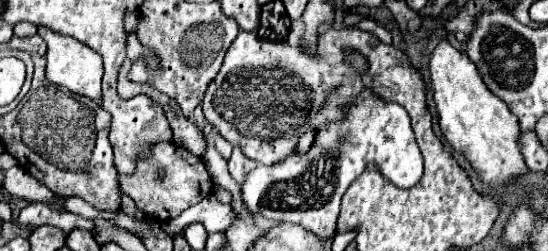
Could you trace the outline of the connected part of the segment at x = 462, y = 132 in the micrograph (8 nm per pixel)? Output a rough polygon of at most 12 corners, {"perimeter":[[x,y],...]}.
{"perimeter":[[440,40],[428,66],[440,130],[486,188],[528,168],[518,120]]}

